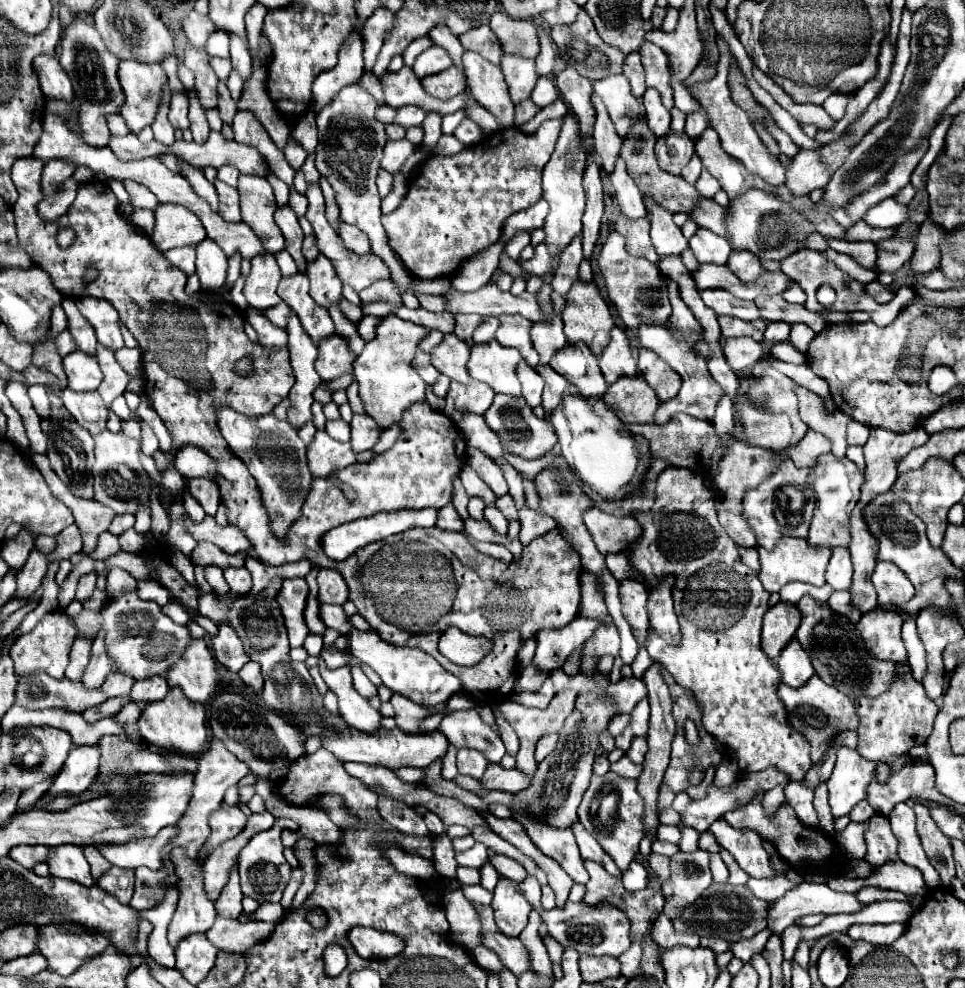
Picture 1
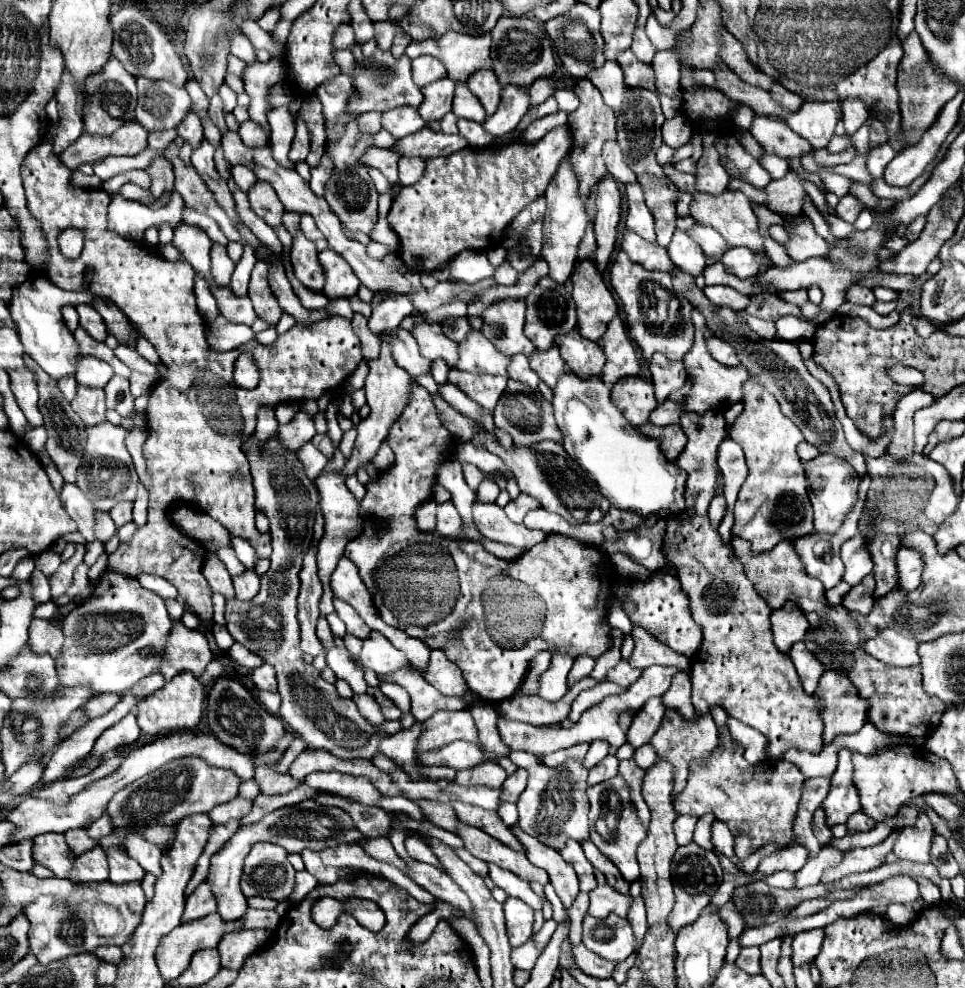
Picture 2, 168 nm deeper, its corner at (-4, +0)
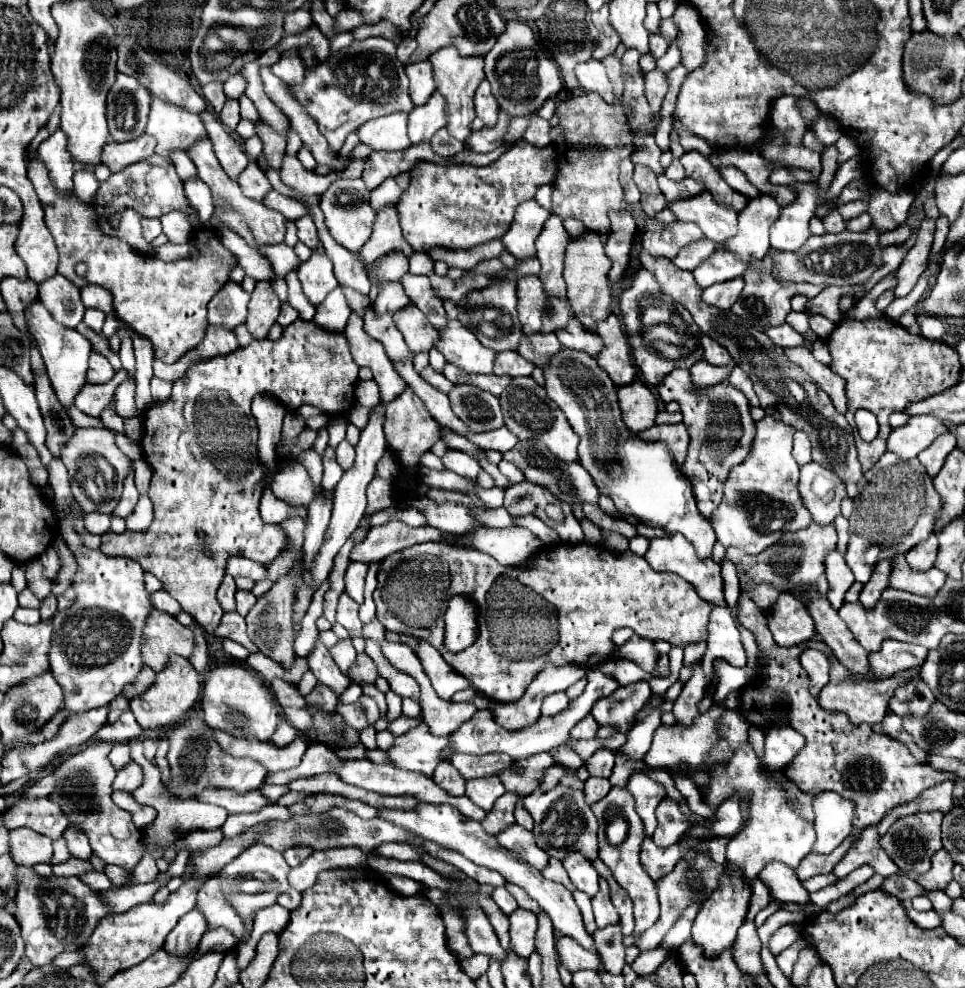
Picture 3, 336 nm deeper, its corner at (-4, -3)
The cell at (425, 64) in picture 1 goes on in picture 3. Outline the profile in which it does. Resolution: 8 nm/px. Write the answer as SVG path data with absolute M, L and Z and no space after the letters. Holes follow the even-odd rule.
M423 60L423 62L415 62L415 64L407 64L405 70L407 70L407 78L411 82L411 86L409 86L411 100L415 102L415 106L425 104L425 100L435 92L433 66L429 64L429 60Z

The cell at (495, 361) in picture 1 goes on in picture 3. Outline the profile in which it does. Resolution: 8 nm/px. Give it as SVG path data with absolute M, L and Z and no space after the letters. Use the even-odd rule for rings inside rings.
M449 320L447 328L439 334L441 344L437 344L437 350L449 364L465 372L491 374L487 370L493 370L497 354L491 348L485 348L459 320Z

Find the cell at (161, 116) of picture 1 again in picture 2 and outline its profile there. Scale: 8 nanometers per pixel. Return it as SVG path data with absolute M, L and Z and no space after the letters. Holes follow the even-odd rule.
M171 143L165 149L165 157L169 157L169 161L173 163L173 171L175 171L175 191L179 191L179 195L183 197L185 205L209 215L225 233L225 237L229 241L239 241L245 247L249 243L245 243L239 235L239 231L235 229L233 221L227 217L227 213L217 205L217 201L213 199L213 193L207 189L207 185L203 183L203 179L197 175L197 171L193 167L187 167L181 159L179 159L179 147L175 143Z

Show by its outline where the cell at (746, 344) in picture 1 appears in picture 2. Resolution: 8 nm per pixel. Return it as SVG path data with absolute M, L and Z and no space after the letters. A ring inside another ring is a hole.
M707 337L707 347L709 347L711 357L715 357L717 361L721 361L723 365L733 367L733 365L737 365L737 363L739 363L735 349L733 349L727 341L717 339L717 337Z

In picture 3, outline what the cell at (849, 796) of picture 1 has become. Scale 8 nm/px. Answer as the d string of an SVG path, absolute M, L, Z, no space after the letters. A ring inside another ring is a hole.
M821 792L813 802L813 810L817 832L817 844L813 850L829 854L853 832L855 804L833 792Z

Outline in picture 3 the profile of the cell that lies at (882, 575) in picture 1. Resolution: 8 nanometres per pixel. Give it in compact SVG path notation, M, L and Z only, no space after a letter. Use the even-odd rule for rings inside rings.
M931 534L925 542L919 542L917 546L913 546L907 554L907 562L915 572L927 572L935 566L935 558L937 558L937 536Z

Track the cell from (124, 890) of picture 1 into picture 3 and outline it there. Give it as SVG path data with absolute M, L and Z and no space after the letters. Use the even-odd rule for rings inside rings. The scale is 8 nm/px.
M93 742L81 752L69 756L57 770L57 788L51 798L61 804L65 814L69 814L71 824L79 824L89 836L93 852L107 864L117 864L131 872L141 858L141 848L137 848L137 826L131 820L131 814L117 808L111 802L111 782L115 778L115 768L107 760L113 744Z

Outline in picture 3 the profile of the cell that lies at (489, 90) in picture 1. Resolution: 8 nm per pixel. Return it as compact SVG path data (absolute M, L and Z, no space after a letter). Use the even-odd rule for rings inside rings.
M483 80L475 92L475 112L485 122L485 126L497 122L497 100L491 94L491 86L487 80Z

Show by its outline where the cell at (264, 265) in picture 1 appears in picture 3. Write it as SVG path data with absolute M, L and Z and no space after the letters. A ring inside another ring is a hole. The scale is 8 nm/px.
M257 282L251 302L249 302L249 316L247 316L247 326L251 334L257 340L267 338L271 326L277 322L281 302L277 300L277 294L273 292L269 282Z

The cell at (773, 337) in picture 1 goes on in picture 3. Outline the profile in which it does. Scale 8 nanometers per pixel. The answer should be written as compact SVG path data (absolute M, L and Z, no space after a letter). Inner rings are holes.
M791 312L791 314L787 316L787 324L789 324L795 332L799 332L799 334L807 334L807 332L811 330L811 326L809 326L809 316L803 314L803 312Z

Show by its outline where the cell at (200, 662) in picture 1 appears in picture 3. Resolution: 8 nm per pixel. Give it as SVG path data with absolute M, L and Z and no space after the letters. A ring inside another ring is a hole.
M153 610L149 614L145 626L145 640L143 640L143 660L145 666L161 672L167 662L169 654L179 654L183 658L191 658L195 648L195 632L183 624L179 624L173 616Z

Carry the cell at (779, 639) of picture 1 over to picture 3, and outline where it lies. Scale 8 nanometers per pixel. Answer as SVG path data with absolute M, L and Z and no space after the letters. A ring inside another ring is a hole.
M781 594L765 616L775 642L783 648L805 644L815 636L813 618L809 616L805 604L791 594Z

